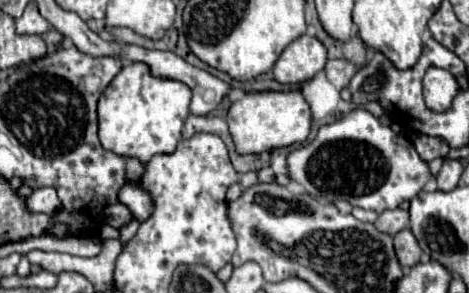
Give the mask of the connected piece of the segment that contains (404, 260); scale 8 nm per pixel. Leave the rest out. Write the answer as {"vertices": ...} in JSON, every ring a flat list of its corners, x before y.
{"vertices":[[402,230,394,236,394,248,396,248,396,256,402,268,412,268,420,262,422,250,410,230]]}

